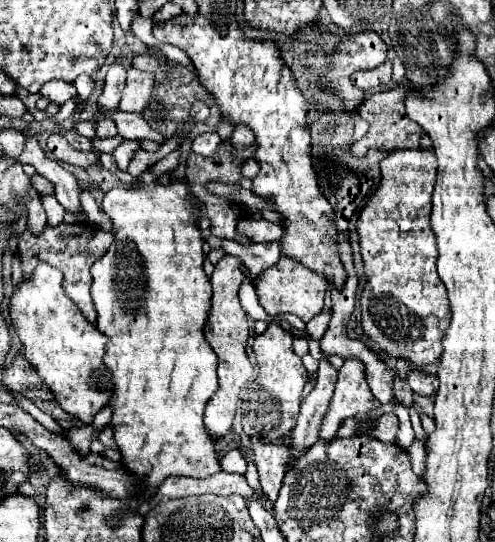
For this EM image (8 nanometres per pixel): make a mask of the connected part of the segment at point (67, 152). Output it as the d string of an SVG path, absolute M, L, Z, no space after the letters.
M49 136L47 140L47 148L51 154L55 154L59 160L67 162L67 164L75 164L75 166L81 166L81 168L87 168L87 166L93 166L99 162L99 154L97 152L81 152L81 150L75 150L73 146L67 144L67 140L63 136Z

